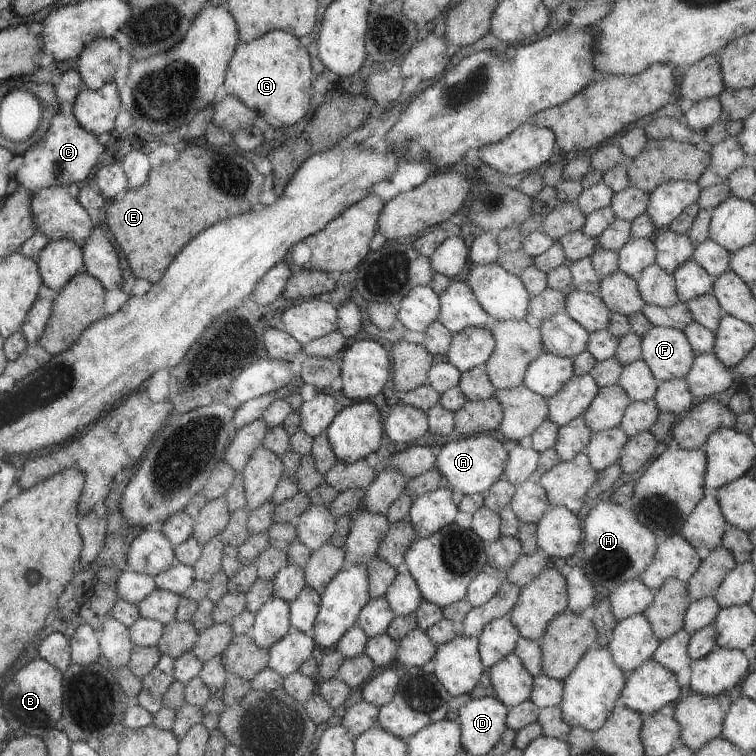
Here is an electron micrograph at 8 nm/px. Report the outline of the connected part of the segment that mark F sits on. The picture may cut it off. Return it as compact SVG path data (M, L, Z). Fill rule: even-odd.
M651 325L640 339L640 359L658 383L685 376L694 354L683 331Z

